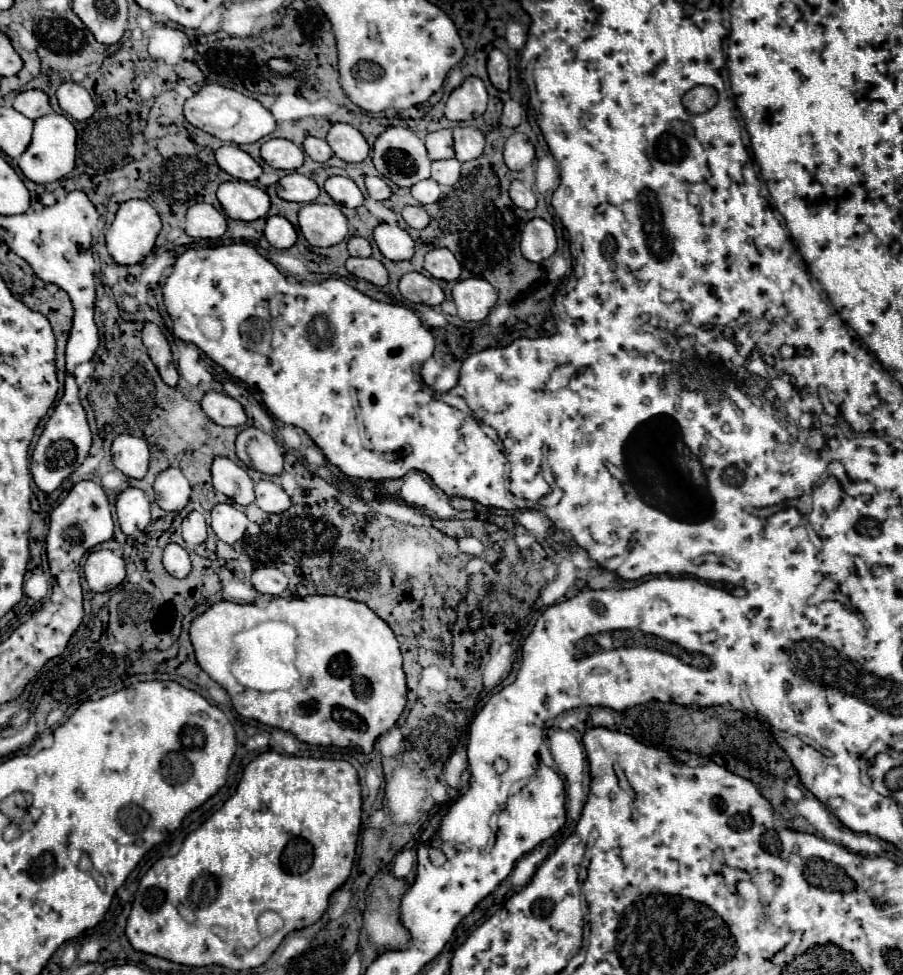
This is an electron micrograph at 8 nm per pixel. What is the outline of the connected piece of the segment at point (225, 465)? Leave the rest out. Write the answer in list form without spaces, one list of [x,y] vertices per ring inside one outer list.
[[[215,457],[211,465],[211,477],[215,491],[227,495],[239,505],[249,505],[255,501],[253,481],[243,467],[227,457]]]

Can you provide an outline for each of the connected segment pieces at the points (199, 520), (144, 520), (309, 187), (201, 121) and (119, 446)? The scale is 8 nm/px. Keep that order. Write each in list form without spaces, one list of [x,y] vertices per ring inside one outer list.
[[[191,511],[181,523],[181,533],[183,533],[183,539],[189,547],[203,543],[207,539],[207,523],[205,523],[203,513]]]
[[[127,487],[119,497],[117,497],[117,521],[121,525],[121,531],[125,535],[133,535],[137,531],[143,531],[149,521],[149,499],[147,495],[137,489],[137,487]]]
[[[289,173],[279,179],[277,183],[277,195],[285,201],[301,201],[311,203],[319,195],[319,187],[313,179],[299,173]]]
[[[203,85],[191,99],[185,101],[183,115],[193,127],[197,127],[221,141],[237,143],[237,145],[255,143],[261,137],[273,133],[273,129],[275,129],[275,119],[273,119],[271,111],[265,109],[257,99],[251,99],[243,93],[237,93],[237,91],[221,87],[221,85]]]
[[[117,435],[111,445],[111,453],[113,465],[127,477],[141,479],[147,473],[149,447],[143,439],[133,435]]]

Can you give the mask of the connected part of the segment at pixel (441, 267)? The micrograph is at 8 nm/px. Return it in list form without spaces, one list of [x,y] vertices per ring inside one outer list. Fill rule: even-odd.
[[[431,249],[425,255],[425,269],[443,281],[457,281],[461,273],[461,265],[449,249]]]

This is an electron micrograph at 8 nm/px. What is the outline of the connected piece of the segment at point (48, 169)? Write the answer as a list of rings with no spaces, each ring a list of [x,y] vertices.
[[[55,113],[43,115],[35,121],[33,139],[31,139],[29,147],[25,149],[25,153],[19,157],[17,165],[23,171],[23,175],[27,179],[31,179],[33,183],[47,185],[47,183],[59,181],[67,173],[71,173],[75,167],[75,151],[77,151],[75,141],[77,141],[77,131],[65,115],[55,115]]]

